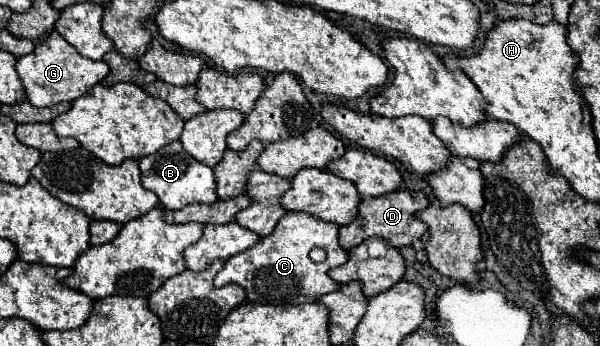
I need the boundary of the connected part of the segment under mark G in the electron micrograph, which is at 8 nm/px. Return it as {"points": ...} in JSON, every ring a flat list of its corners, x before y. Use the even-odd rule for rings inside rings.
{"points":[[54,31,44,43,38,43,30,55,18,59,16,71,24,83,28,101,36,107,50,107,62,101,74,101,84,95,90,87,94,87,108,75,108,65,104,61,90,61,88,57,82,57,68,41,64,41]]}

